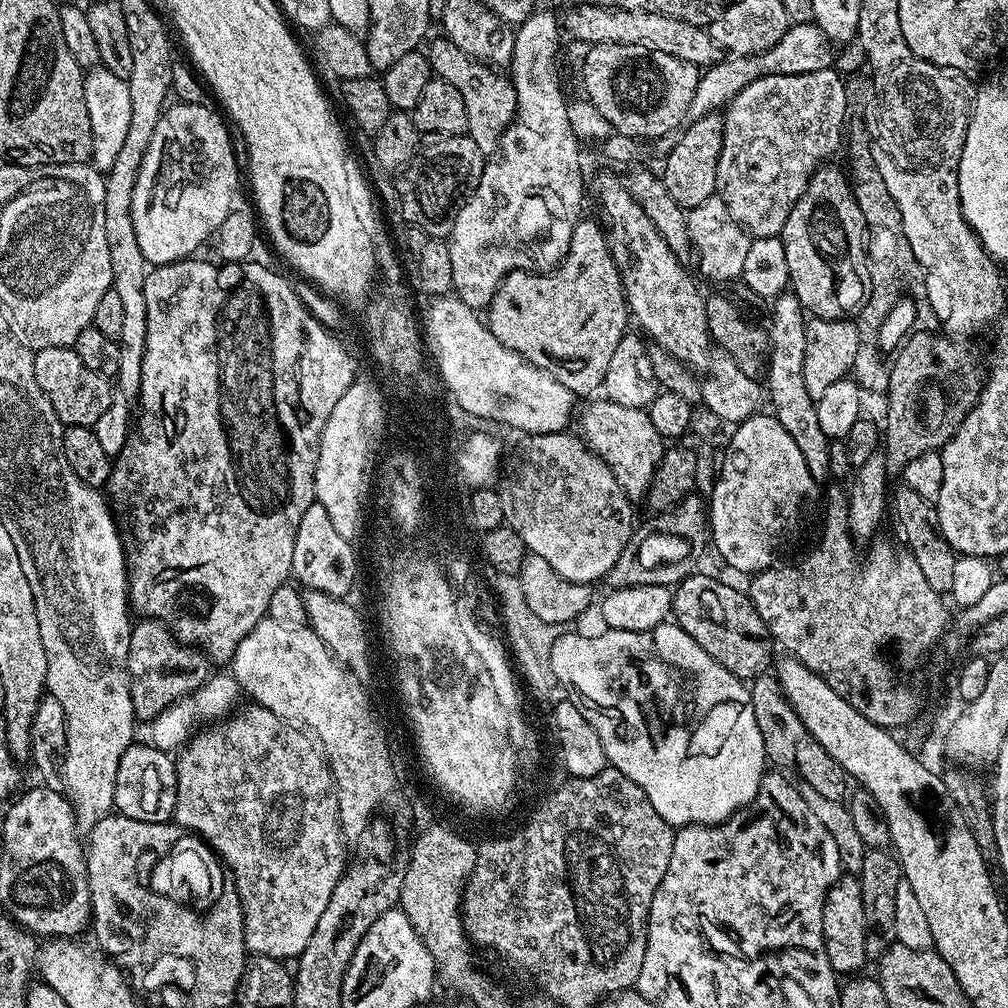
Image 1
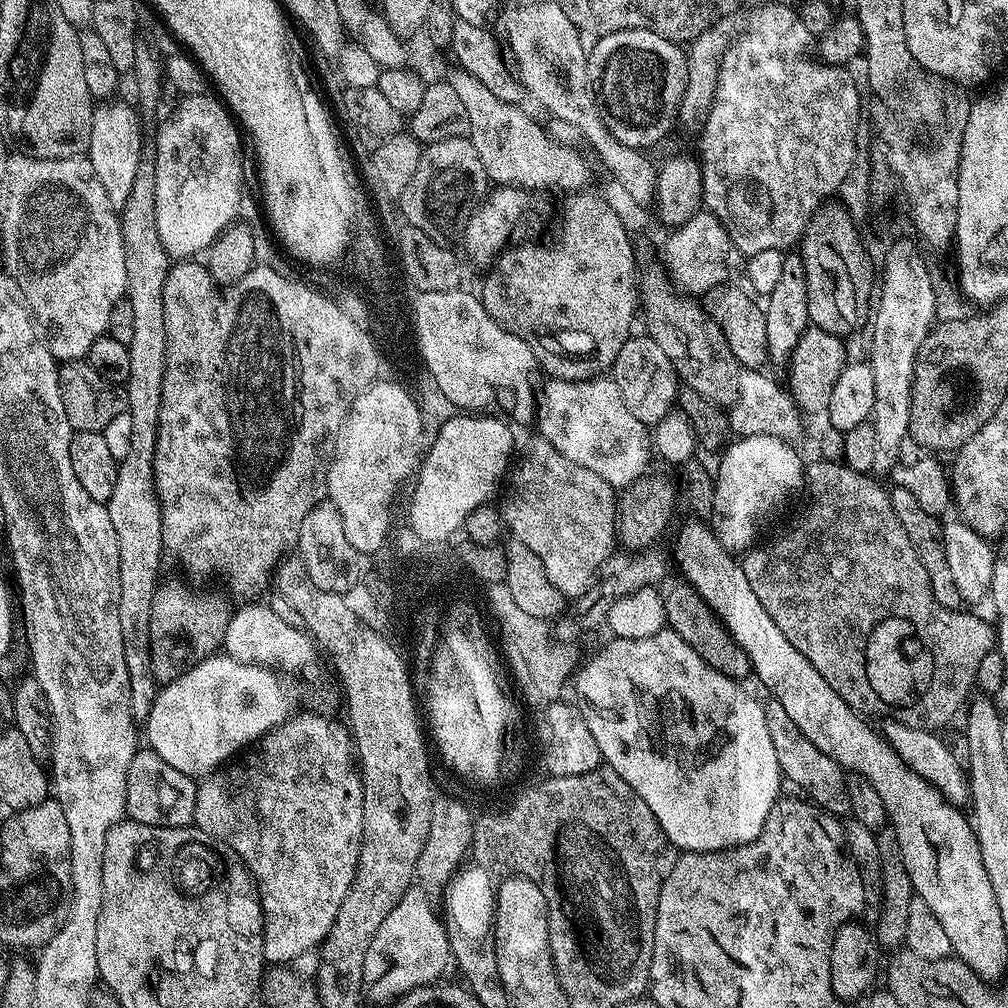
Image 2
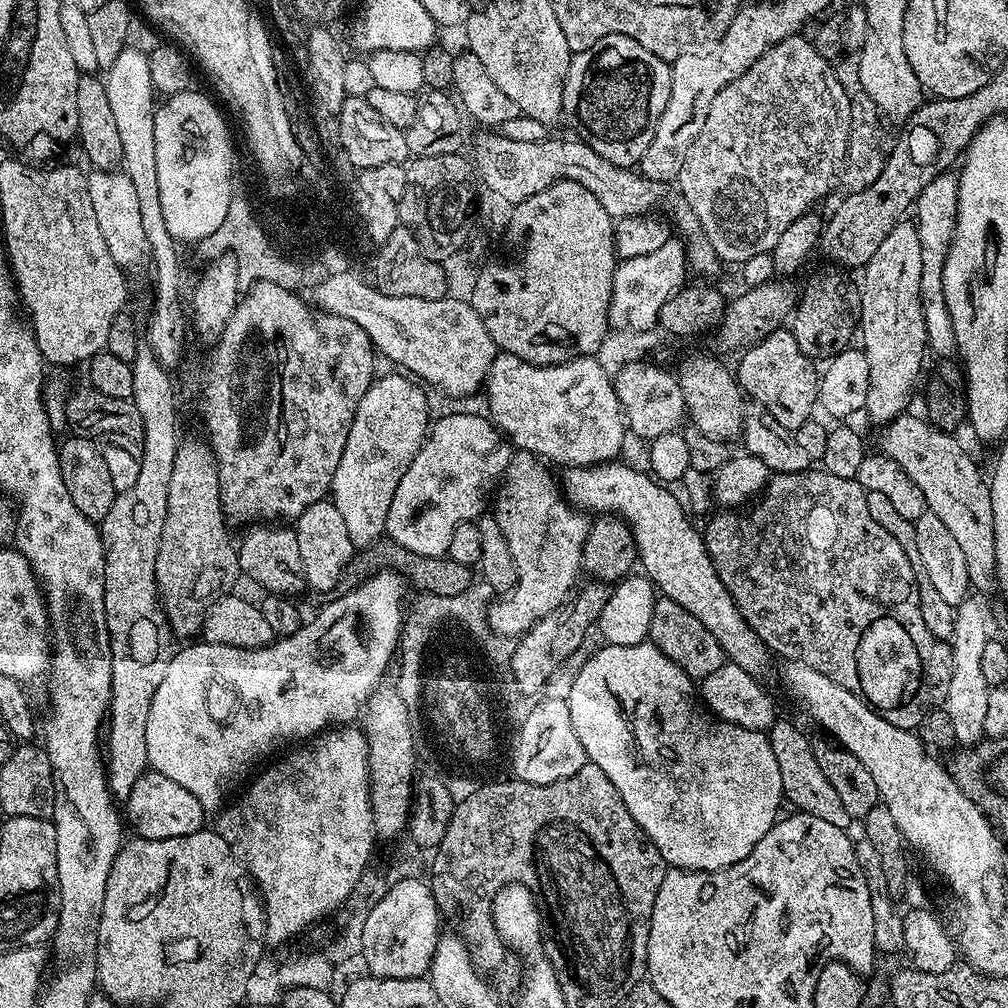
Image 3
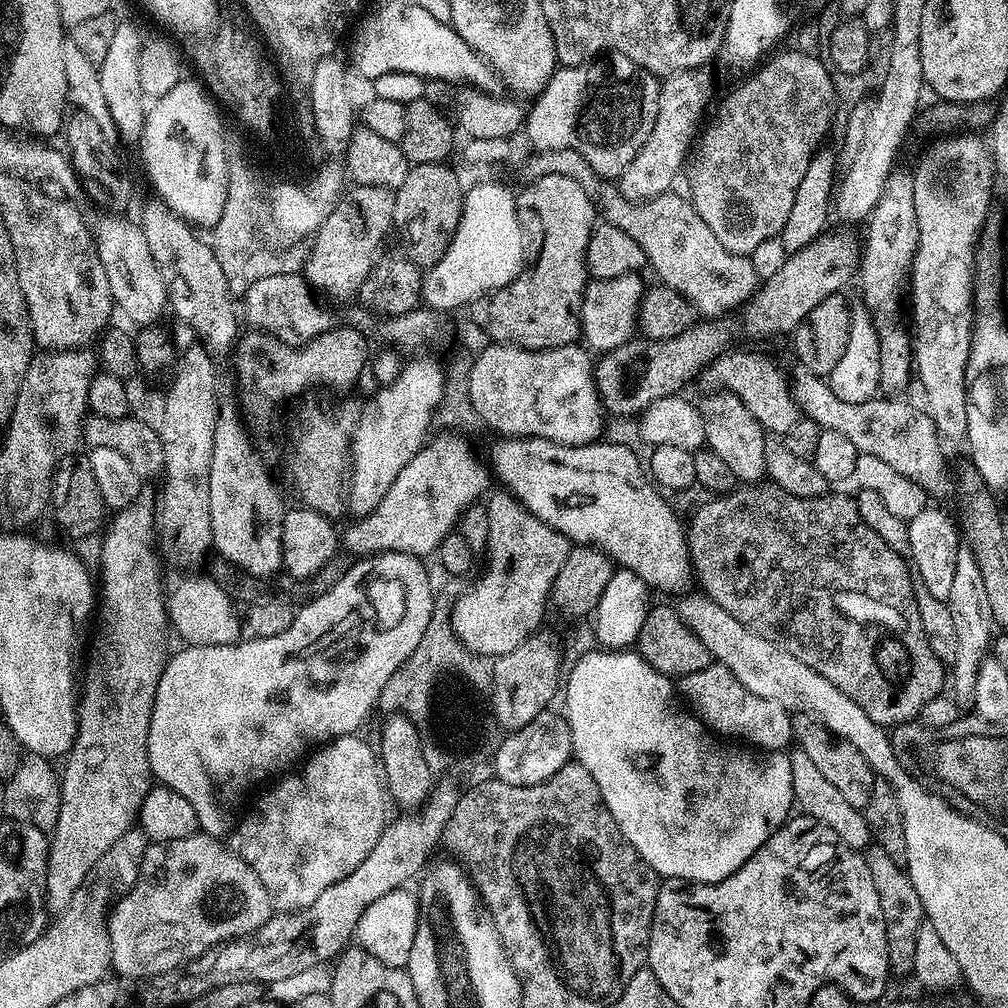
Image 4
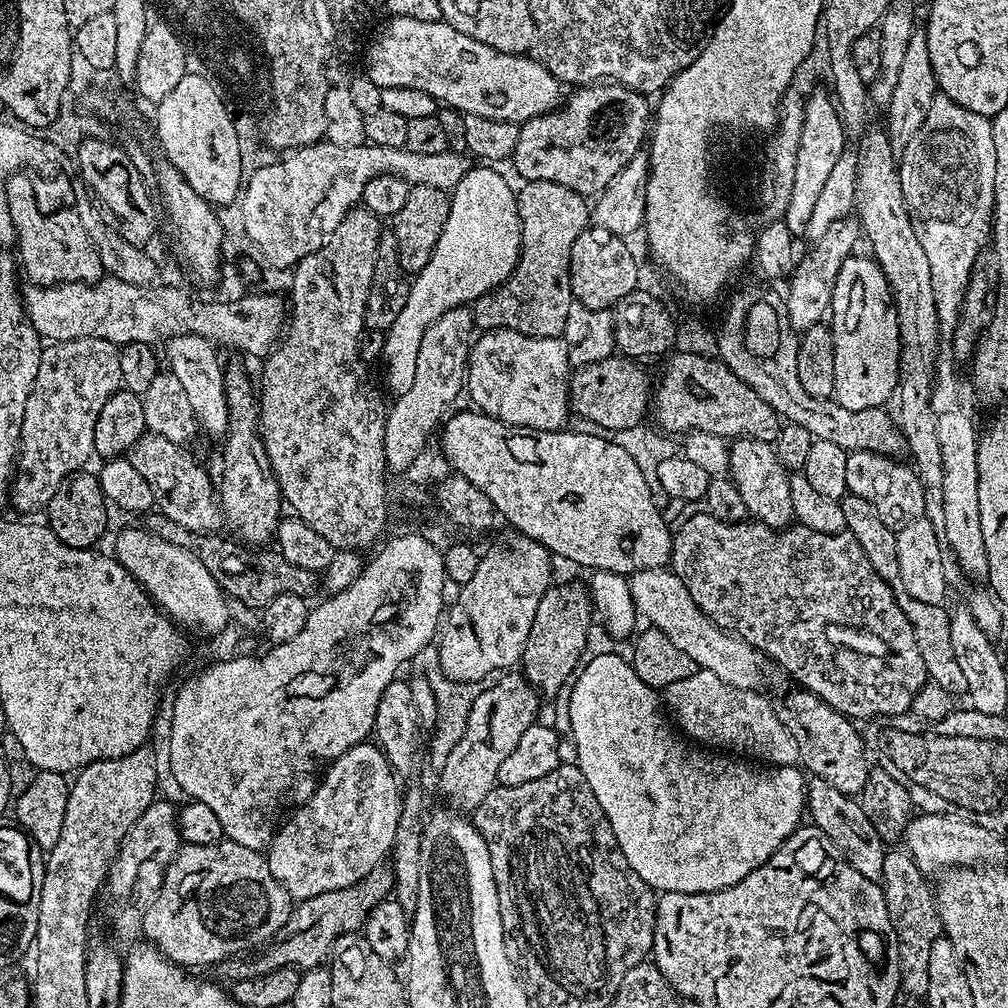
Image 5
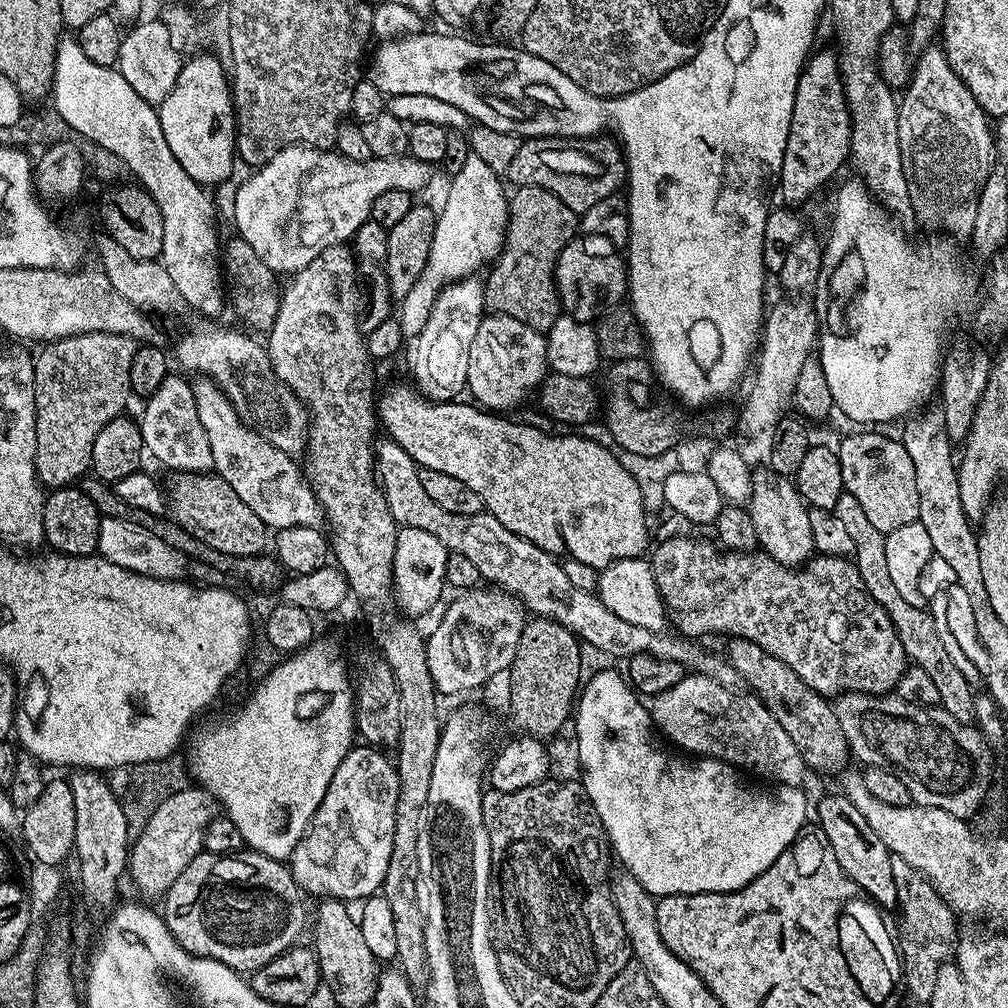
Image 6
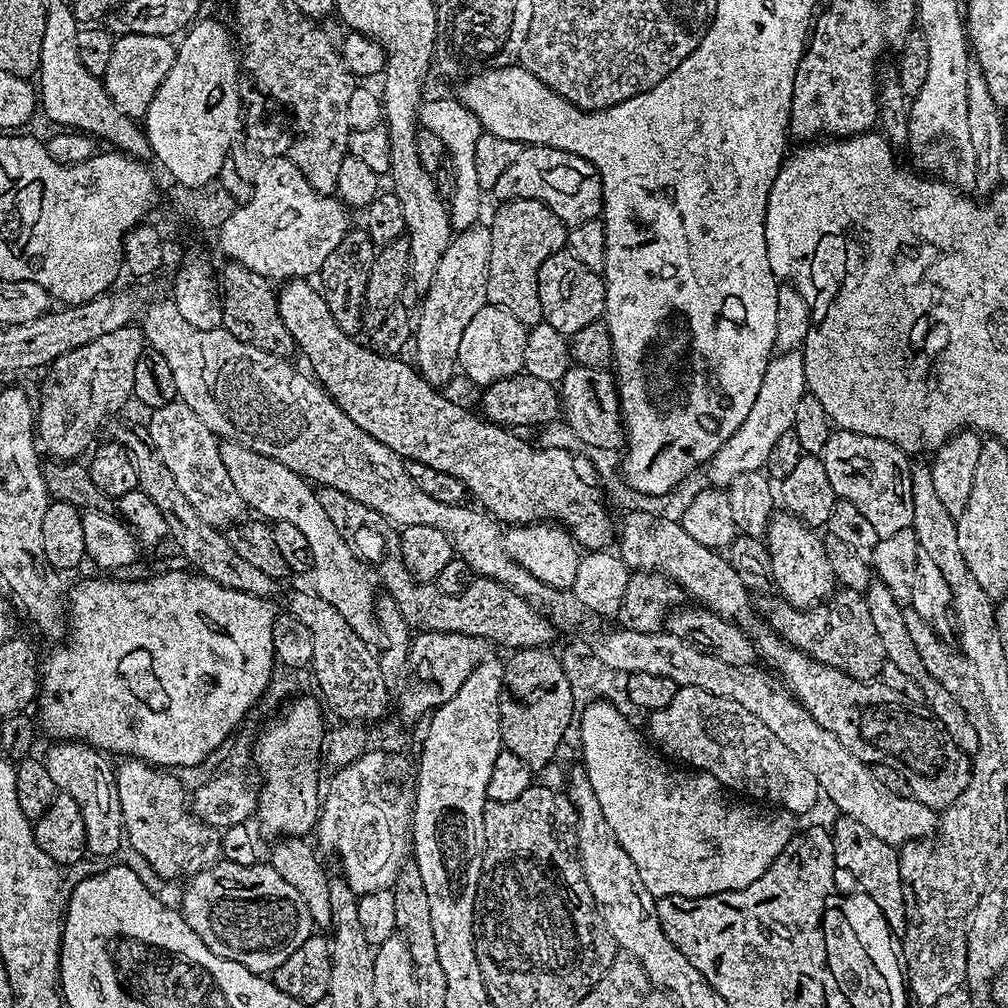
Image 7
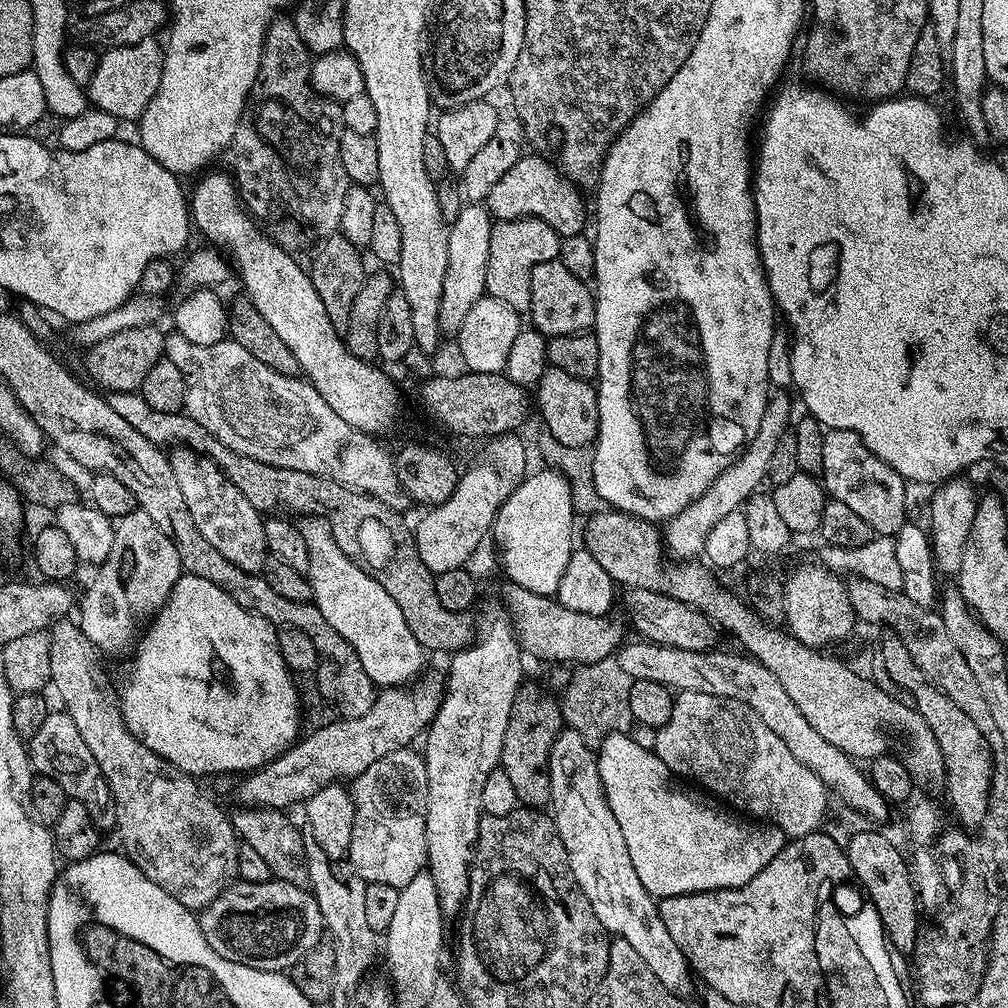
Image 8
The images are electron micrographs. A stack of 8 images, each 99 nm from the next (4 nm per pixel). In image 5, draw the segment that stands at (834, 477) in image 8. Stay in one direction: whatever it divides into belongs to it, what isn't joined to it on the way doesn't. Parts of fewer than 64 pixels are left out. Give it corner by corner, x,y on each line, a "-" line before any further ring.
870,450
850,452
843,457
846,462
847,491
866,499
886,526
900,531
902,526
925,515
925,492
915,469
895,456
883,456

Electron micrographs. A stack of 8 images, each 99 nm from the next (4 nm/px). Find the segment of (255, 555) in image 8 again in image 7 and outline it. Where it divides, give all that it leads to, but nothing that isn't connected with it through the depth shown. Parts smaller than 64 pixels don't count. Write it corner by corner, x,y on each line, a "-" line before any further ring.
179,398
161,408
151,409
149,416
152,417
148,420
148,428
146,427
148,442
158,454
158,458
162,458
162,462
166,464
170,473
174,474
179,489
186,494
187,501
194,506
199,517
204,522
208,522
210,526
221,530
227,529
227,524
232,524
235,520
243,521
246,516
246,507
242,498
239,497
238,491
234,488
234,483
230,482
225,464
222,463
221,441
218,439
217,433
212,432
210,426
206,426
206,422
202,422
202,418
198,418
198,414
194,414
194,410
190,410
190,406
186,406
184,401

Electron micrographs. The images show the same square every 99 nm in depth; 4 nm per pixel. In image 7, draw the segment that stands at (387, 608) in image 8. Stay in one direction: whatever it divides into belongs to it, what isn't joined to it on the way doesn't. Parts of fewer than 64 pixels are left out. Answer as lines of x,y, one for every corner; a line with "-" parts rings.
236,441
221,443
220,453
225,464
230,482
238,491
245,507
256,511
261,519
276,523
278,521
293,523
309,543
311,564
310,577
312,588
326,602
346,618
354,632
364,641
373,643
379,639
379,628
375,622
375,601
372,586
367,574
362,570
363,563
330,519
330,514
323,509
319,493
315,487
296,471
282,465
276,459
258,454
253,448

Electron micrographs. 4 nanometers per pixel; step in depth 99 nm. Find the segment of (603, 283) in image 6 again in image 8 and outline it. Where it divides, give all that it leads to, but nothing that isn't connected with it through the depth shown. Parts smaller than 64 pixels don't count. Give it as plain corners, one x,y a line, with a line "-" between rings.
559,258
534,266
530,274
530,306
527,315
532,316
531,327
544,337
578,335
587,333
596,322
596,297
585,281
574,278

